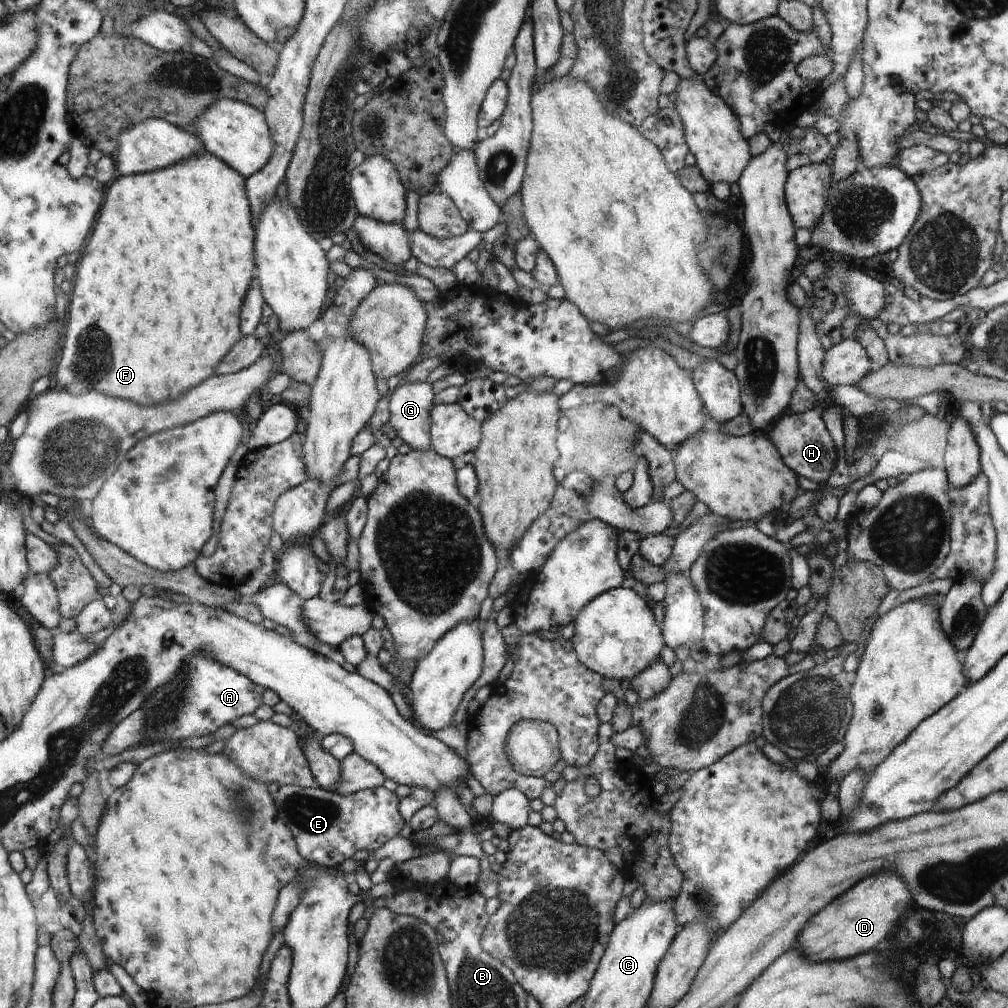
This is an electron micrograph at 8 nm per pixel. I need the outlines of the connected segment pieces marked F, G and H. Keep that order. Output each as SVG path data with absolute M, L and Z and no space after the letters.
M211 151L198 154L196 158L170 166L166 170L155 170L136 176L122 175L122 178L108 186L107 201L91 234L92 242L88 244L86 256L80 259L76 268L76 278L68 305L68 321L60 351L61 360L56 372L57 384L62 391L76 396L90 394L90 391L102 392L114 398L138 402L140 406L160 406L188 394L190 390L219 375L224 358L232 352L236 343L242 340L238 330L240 308L256 276L254 211L251 209L250 199L246 196L246 189L247 179Z
M404 382L390 394L389 423L397 436L402 438L412 450L432 450L431 412L435 408L435 390L427 382Z
M818 408L803 413L788 411L784 416L779 417L779 420L774 422L774 426L765 433L779 449L783 461L795 470L796 474L819 484L826 484L832 468L836 466L836 450Z

